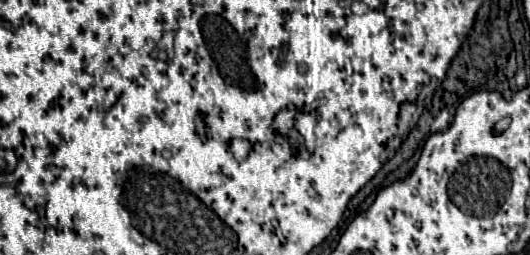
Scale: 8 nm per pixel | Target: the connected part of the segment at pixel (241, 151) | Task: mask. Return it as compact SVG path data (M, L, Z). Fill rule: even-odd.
M237 138L230 142L230 150L237 161L244 160L252 145L248 140Z

